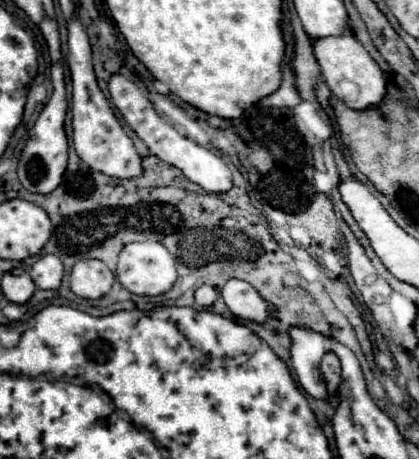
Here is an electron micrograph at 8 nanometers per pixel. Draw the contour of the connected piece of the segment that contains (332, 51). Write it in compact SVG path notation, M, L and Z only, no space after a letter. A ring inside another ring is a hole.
M346 33L342 37L324 37L314 41L314 55L320 63L322 77L330 91L344 101L346 107L354 111L366 111L372 107L380 107L382 99L386 97L386 73L378 67L378 63L368 55L368 51L362 47L362 43L352 35Z

